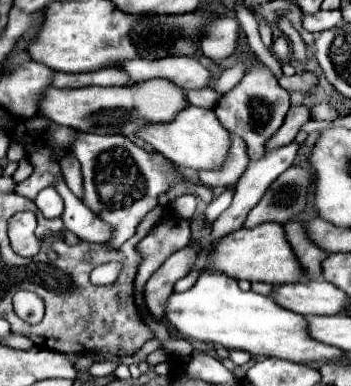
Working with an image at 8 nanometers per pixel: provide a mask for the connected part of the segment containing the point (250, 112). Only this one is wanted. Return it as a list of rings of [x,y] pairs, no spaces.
[[[249,55],[249,57],[239,57],[239,59],[251,63],[251,67],[241,79],[241,83],[223,95],[223,99],[215,107],[215,115],[223,123],[223,127],[227,127],[227,131],[245,139],[249,147],[247,153],[251,159],[261,159],[265,155],[267,139],[275,135],[275,131],[281,127],[289,111],[289,93],[283,87],[279,87],[275,75],[257,57]]]

